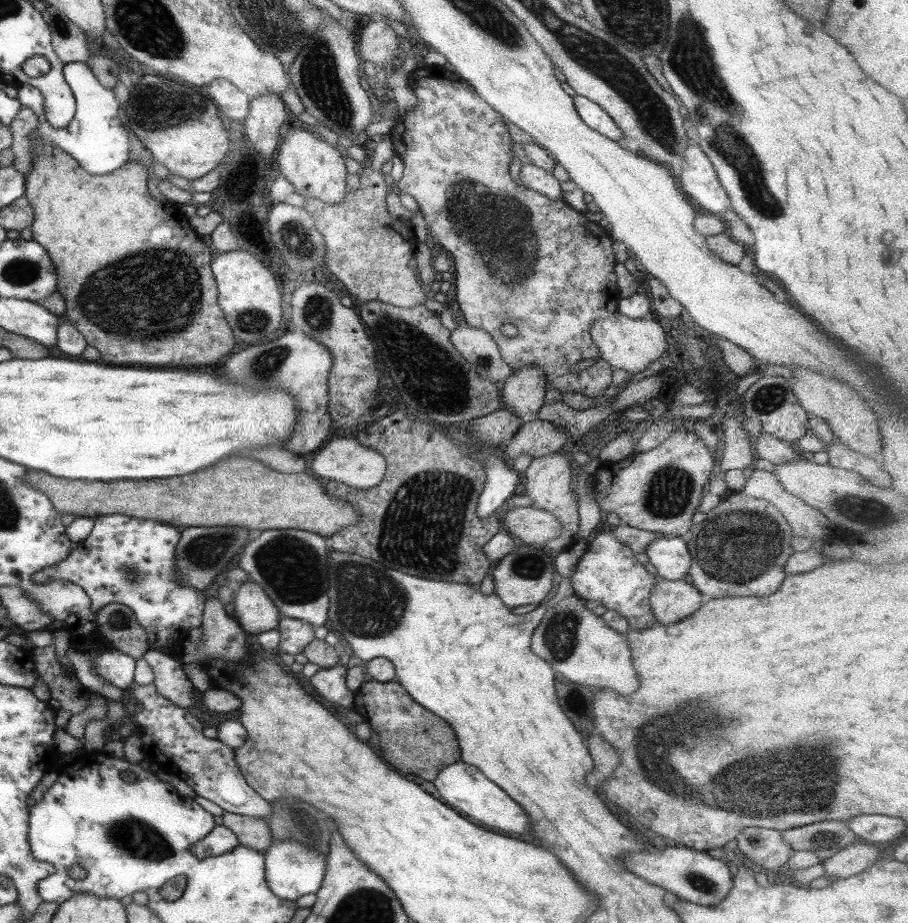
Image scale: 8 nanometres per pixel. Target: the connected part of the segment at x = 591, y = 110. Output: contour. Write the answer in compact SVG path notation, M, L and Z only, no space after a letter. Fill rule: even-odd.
M573 95L572 103L577 116L594 132L606 137L608 140L617 141L623 138L623 133L615 126L615 123L594 102L584 96Z

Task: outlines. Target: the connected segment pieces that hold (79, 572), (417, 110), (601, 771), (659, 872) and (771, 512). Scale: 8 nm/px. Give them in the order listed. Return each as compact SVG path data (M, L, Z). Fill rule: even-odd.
M97 516L85 540L79 541L60 563L45 567L31 575L31 582L45 584L50 580L66 580L80 586L89 597L91 614L97 614L105 604L127 606L135 615L136 623L146 632L148 650L155 650L177 660L180 647L187 643L188 632L199 629L202 621L204 597L199 591L174 579L174 550L180 530L157 520L143 520L131 516Z
M425 65L422 68L415 68L408 74L406 83L416 96L416 105L409 108L403 116L397 118L397 123L389 133L394 154L397 155L404 164L401 180L398 180L393 188L401 193L409 194L418 204L418 210L422 213L426 222L426 230L437 242L449 252L451 256L453 279L455 280L456 294L455 298L458 302L459 310L463 314L464 321L469 327L481 329L481 331L491 336L499 350L500 358L511 369L512 373L517 373L521 369L527 367L539 366L546 378L545 388L558 390L561 395L565 393L579 393L593 403L599 399L603 399L612 392L611 372L607 362L599 357L598 349L593 344L589 334L589 326L594 320L613 316L617 310L619 297L619 289L616 285L616 274L613 274L614 254L612 251L612 239L598 223L590 221L585 214L575 211L563 200L549 200L546 196L538 192L521 187L513 182L509 176L509 162L511 162L511 144L512 141L507 134L504 118L497 114L492 108L483 102L477 93L471 88L468 82L460 79L458 75L444 69L443 66ZM509 322L517 329L517 334L507 338L505 334L501 334L501 326ZM583 360L591 360L591 366L587 366L584 370L575 370L577 362Z
M591 736L589 738L589 754L593 758L593 772L587 776L589 786L597 786L601 780L611 776L611 772L617 768L619 758L615 750L601 738L601 736Z
M687 848L653 849L647 854L629 854L623 858L626 870L648 884L664 888L669 896L687 900L699 906L715 906L731 890L731 878L727 866L719 859L713 859L707 852Z
M735 491L733 495L723 496L706 516L700 523L692 523L688 534L684 536L691 555L688 572L691 584L704 599L731 596L763 597L775 592L786 575L784 564L787 557L794 553L790 547L793 536L781 513L770 504L765 505L760 499L745 497L740 491Z

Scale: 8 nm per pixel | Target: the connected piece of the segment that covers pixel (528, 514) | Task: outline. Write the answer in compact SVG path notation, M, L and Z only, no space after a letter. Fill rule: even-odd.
M531 506L507 509L502 526L521 544L541 546L558 537L560 524L550 513Z

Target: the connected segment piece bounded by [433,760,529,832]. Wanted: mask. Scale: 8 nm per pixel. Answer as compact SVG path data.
M459 760L456 763L443 767L433 780L439 797L444 805L455 813L459 813L473 824L483 824L483 828L497 828L503 832L523 832L529 828L529 820L521 808L509 800L496 784L485 778L485 775L474 766Z

